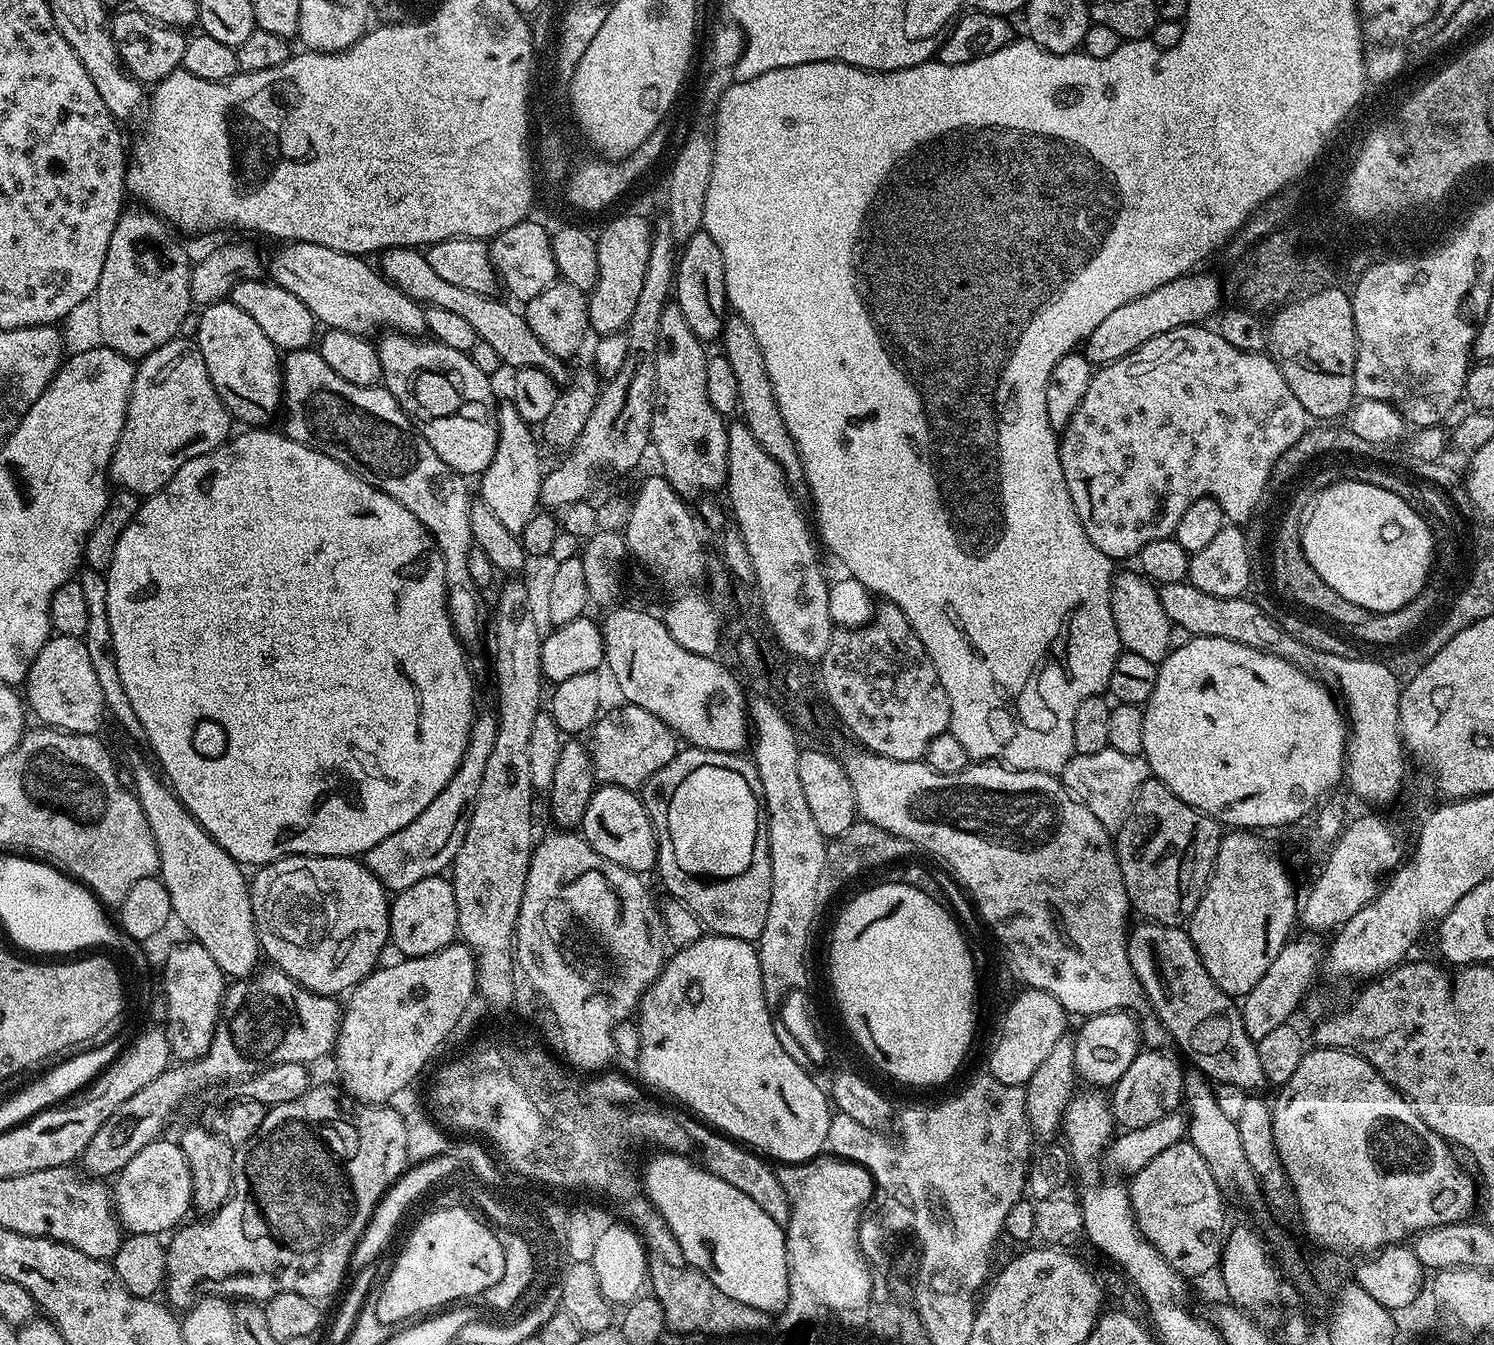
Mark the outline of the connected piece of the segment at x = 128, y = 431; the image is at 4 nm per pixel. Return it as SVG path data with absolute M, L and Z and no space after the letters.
M184 339L166 342L139 361L120 441L112 455L111 483L141 498L162 490L190 458L214 450L234 432L233 418L210 382L200 347L195 339Z

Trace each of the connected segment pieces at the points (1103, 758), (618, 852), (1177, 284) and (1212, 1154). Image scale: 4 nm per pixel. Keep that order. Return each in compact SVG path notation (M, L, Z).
M1110 747L1098 750L1098 754L1073 754L1062 773L1064 787L1088 807L1090 814L1094 814L1110 834L1120 831L1141 786L1149 779L1148 764L1143 755L1118 754L1118 750Z
M613 784L597 787L586 806L582 835L595 852L602 854L602 858L626 870L648 874L651 868L653 871L657 867L656 831L644 808L643 799L633 789Z
M1204 270L1179 276L1166 282L1166 286L1158 286L1158 290L1150 290L1150 294L1122 302L1118 310L1113 310L1100 325L1094 326L1082 345L1082 354L1093 366L1103 366L1138 350L1138 346L1150 342L1150 338L1158 338L1158 334L1185 328L1188 324L1199 325L1207 321L1204 320L1207 316L1215 317L1221 311L1220 280L1208 272L1200 271Z
M1189 1071L1184 1077L1182 1100L1188 1117L1187 1139L1196 1147L1198 1154L1206 1158L1206 1166L1210 1166L1210 1174L1214 1174L1214 1182L1222 1190L1228 1191L1229 1188L1230 1191L1237 1192L1246 1203L1259 1205L1262 1200L1260 1183L1256 1180L1254 1170L1250 1170L1246 1154L1242 1152L1242 1138L1238 1138L1236 1121L1222 1114L1213 1085L1201 1073Z

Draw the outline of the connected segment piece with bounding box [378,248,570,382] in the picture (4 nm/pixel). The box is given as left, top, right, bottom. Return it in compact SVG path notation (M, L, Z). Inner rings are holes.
M390 248L379 257L379 260L378 268L384 279L421 306L430 308L442 306L442 310L454 310L454 314L461 316L474 329L477 340L485 340L490 342L490 346L494 346L501 365L508 367L509 364L509 369L512 370L517 368L546 370L546 374L550 374L550 378L557 382L569 379L569 365L554 354L550 354L550 350L546 350L546 346L542 346L542 342L534 338L534 330L530 330L523 311L516 309L515 312L511 308L513 307L511 303L503 304L502 301L496 300L495 295L483 296L474 294L474 290L462 290L462 286L453 286L451 282L438 278L438 273L430 267L427 255L415 248Z

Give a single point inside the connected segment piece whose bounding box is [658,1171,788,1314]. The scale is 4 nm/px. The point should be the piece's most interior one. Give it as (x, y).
(733, 1243)

